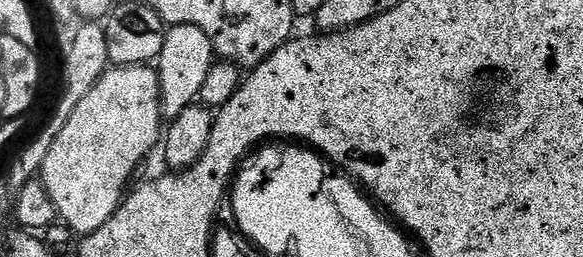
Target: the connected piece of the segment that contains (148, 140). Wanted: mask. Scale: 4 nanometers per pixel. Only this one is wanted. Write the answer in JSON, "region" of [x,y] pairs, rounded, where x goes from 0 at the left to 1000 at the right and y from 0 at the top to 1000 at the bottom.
{"region":[[[206,253],[184,268],[182,288],[165,323],[165,339],[158,339],[158,354],[151,354],[151,370],[144,370],[144,385],[137,385],[137,416],[130,416],[130,432],[123,432],[123,463],[117,463],[117,479],[110,479],[110,510],[103,510],[103,525],[96,525],[82,603],[72,623],[69,700],[75,712],[89,790],[96,805],[101,848],[108,864],[113,856],[117,887],[129,891],[134,914],[161,914],[166,911],[170,891],[178,891],[182,872],[196,852],[197,829],[204,825],[213,778],[213,755],[218,747],[216,716],[221,712],[223,685],[235,665],[237,638],[262,588],[264,560],[269,549],[273,560],[274,521],[280,514],[280,502],[278,374],[274,370],[269,265],[257,253]]]}

